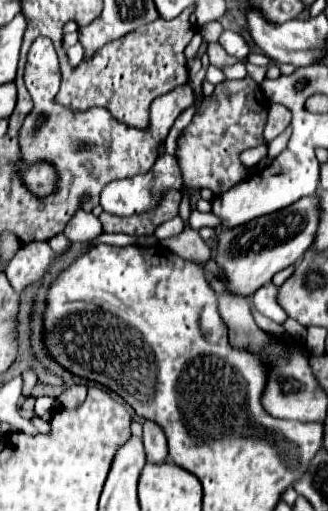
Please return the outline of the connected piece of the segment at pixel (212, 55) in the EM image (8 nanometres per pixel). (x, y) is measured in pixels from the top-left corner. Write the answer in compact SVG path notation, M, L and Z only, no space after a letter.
M209 43L209 59L211 59L211 65L215 65L217 69L223 69L227 65L235 65L239 63L237 57L231 57L225 53L225 49L219 45L219 43Z

